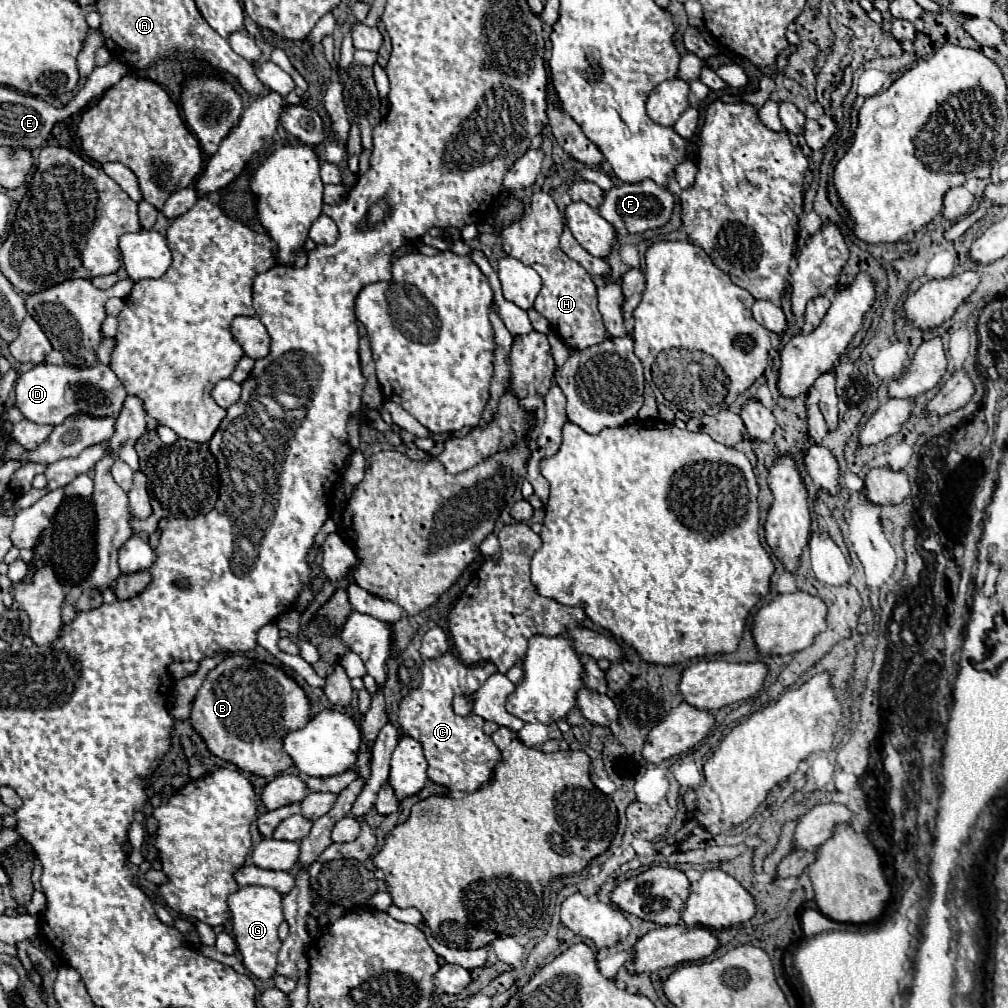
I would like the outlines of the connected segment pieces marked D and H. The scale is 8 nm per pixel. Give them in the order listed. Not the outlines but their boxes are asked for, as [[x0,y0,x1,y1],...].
[[16,360,126,426],[498,190,606,350]]

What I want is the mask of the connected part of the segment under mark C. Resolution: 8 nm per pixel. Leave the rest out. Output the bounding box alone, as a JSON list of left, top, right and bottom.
[398,652,500,792]

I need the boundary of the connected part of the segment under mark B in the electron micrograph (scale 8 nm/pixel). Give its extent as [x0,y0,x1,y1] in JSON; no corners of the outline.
[190,656,310,778]

